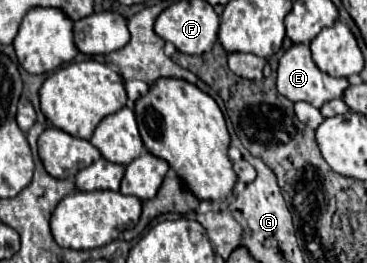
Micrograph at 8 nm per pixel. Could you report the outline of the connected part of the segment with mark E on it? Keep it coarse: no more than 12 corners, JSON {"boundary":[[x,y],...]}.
{"boundary":[[308,44],[278,60],[276,86],[314,108],[342,98],[346,78],[322,72]]}

